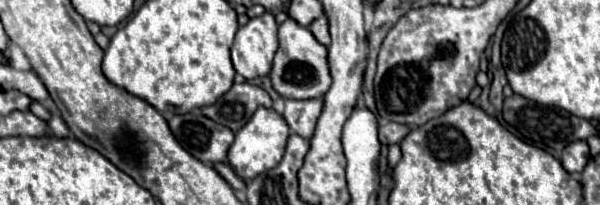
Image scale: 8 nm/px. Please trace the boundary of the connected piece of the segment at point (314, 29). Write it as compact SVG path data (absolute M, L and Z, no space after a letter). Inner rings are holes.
M326 16L314 20L314 22L310 24L310 32L314 34L314 38L316 38L320 44L330 46L330 34L328 34L328 20L326 20Z

